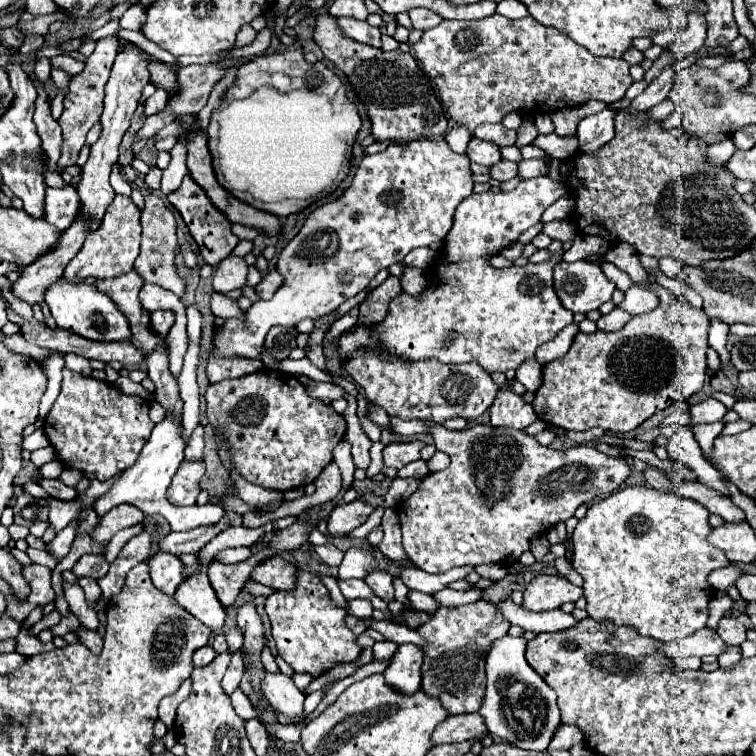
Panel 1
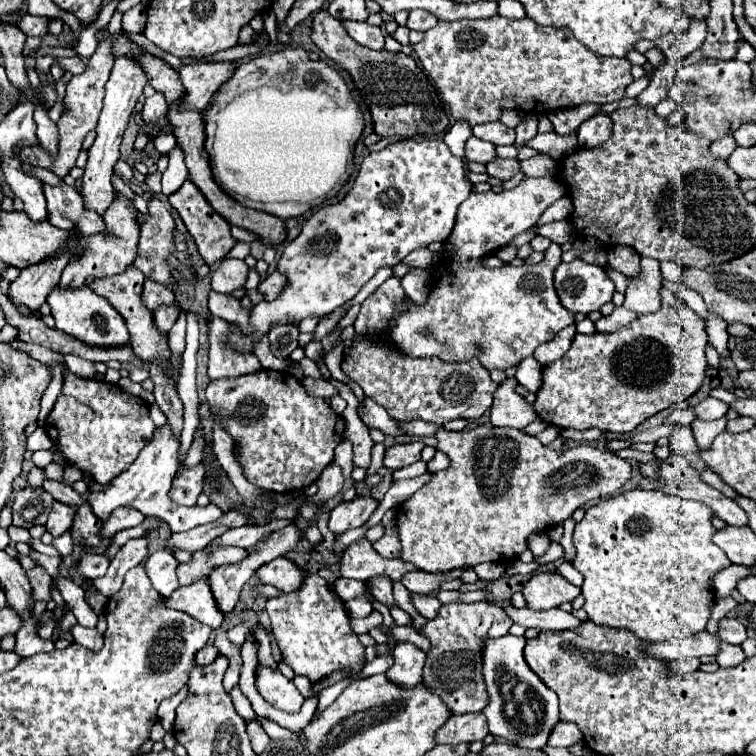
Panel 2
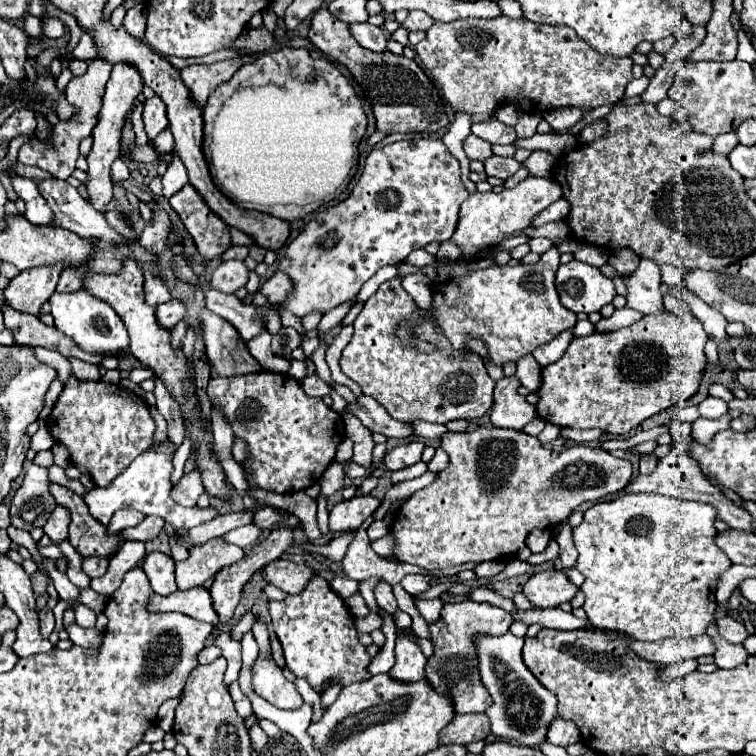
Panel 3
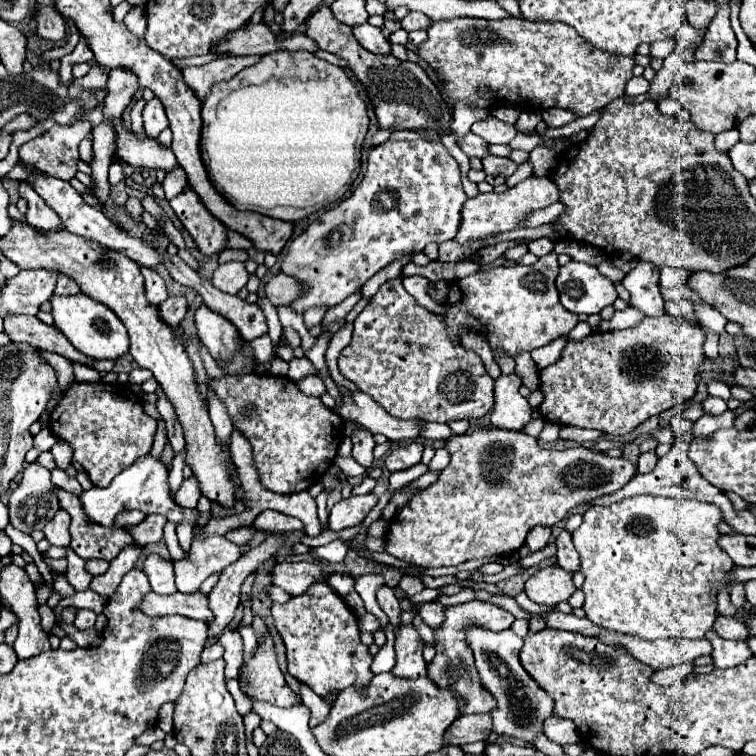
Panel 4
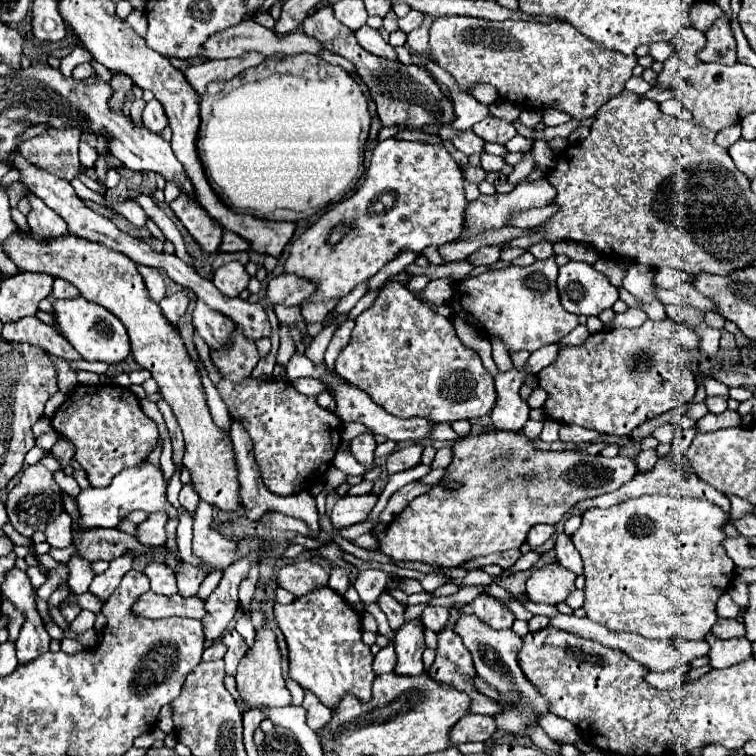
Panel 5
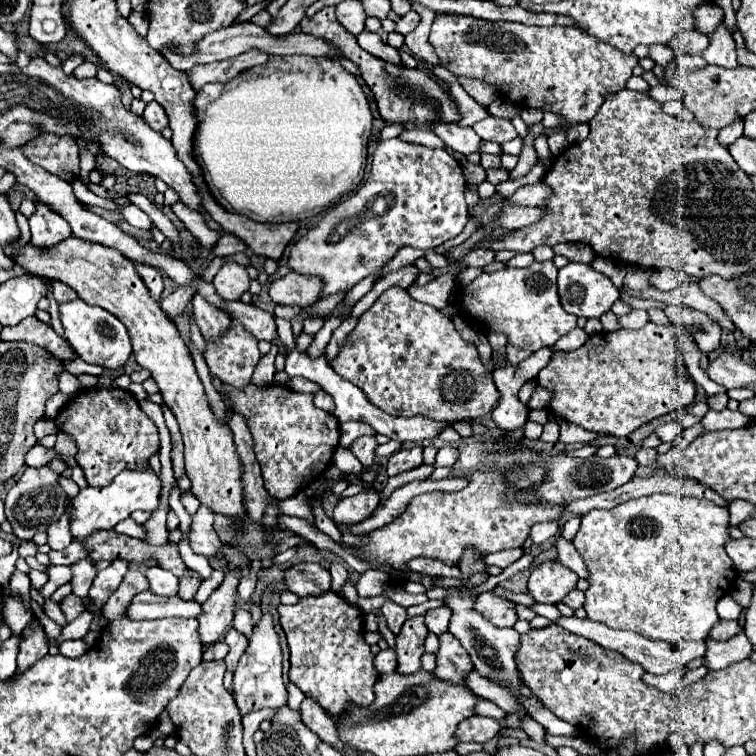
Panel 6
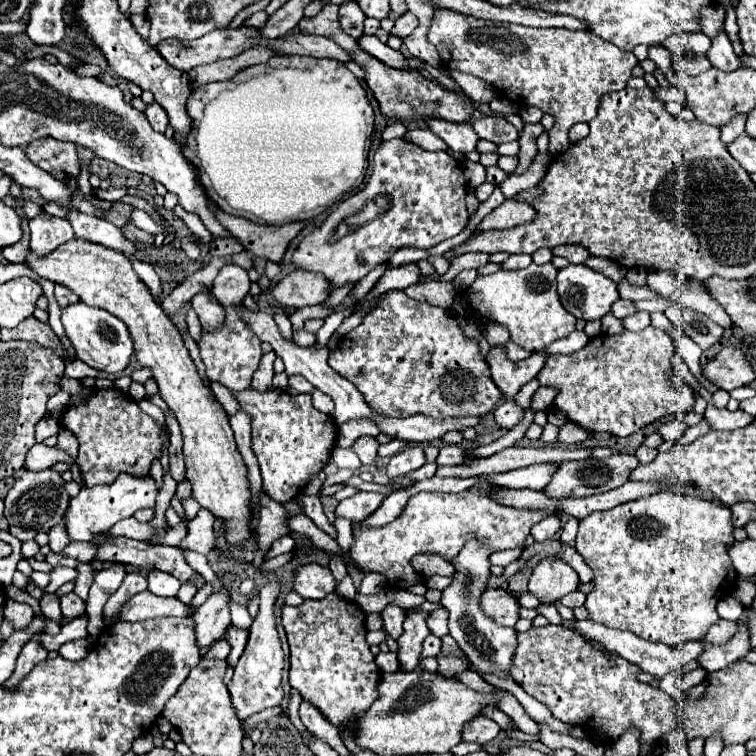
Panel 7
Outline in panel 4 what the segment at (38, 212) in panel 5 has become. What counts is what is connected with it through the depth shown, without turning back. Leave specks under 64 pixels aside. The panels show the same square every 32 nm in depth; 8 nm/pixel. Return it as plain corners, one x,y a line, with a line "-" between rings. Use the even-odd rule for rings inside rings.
20,182
20,196
28,202
26,222
32,228
36,228
38,232
60,232
60,230
64,230
56,212
46,206
46,202
34,192
34,188
28,182

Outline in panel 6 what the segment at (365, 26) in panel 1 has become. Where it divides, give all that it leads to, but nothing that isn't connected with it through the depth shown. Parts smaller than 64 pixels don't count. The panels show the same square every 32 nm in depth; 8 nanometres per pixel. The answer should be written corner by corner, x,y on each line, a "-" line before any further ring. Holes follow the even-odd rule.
364,30
364,32
358,36
358,44
360,44
366,52
370,52
372,56
378,56
378,58
384,60
384,62
390,62
390,64
396,64
396,66
404,66
404,64
402,64
402,58
400,58
400,52
398,52
396,48
388,46
386,42
382,42
376,32
366,32
366,30

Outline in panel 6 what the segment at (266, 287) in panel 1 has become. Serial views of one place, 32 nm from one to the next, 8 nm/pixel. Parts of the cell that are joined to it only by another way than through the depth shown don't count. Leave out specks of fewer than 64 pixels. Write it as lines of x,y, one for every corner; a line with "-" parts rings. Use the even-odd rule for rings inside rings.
290,272
288,276
270,282
268,294
274,304
304,308
322,298
322,286
324,284
318,280
318,276
302,276
300,272

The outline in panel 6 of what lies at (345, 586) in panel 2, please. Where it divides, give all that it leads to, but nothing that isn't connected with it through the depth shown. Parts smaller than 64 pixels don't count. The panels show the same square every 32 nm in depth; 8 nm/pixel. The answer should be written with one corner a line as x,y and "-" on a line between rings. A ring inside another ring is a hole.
332,562
330,564
330,574
332,574
332,588
334,588
334,592
338,592
344,586
346,578
348,578
348,570
346,570
344,564

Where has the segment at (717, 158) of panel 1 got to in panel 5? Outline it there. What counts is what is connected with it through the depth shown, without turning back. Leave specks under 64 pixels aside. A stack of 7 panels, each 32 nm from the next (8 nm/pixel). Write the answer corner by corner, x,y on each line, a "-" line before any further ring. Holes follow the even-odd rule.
734,124
732,128
724,128
716,134
716,144
722,148
730,148
740,138
740,124

